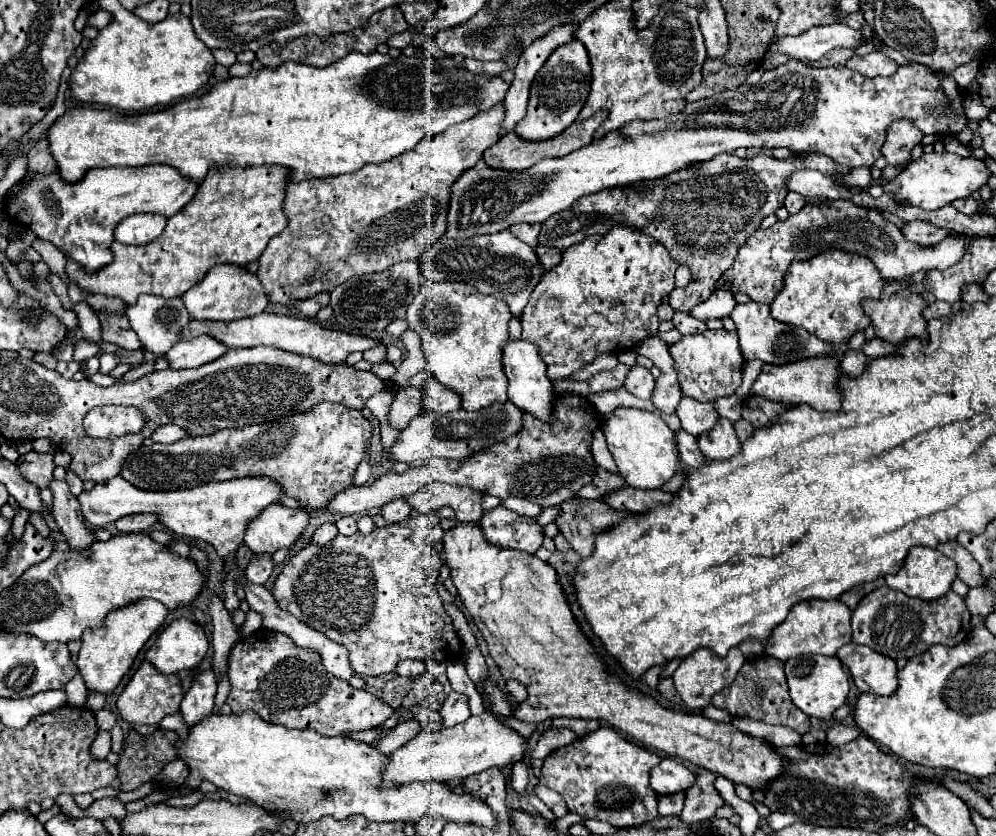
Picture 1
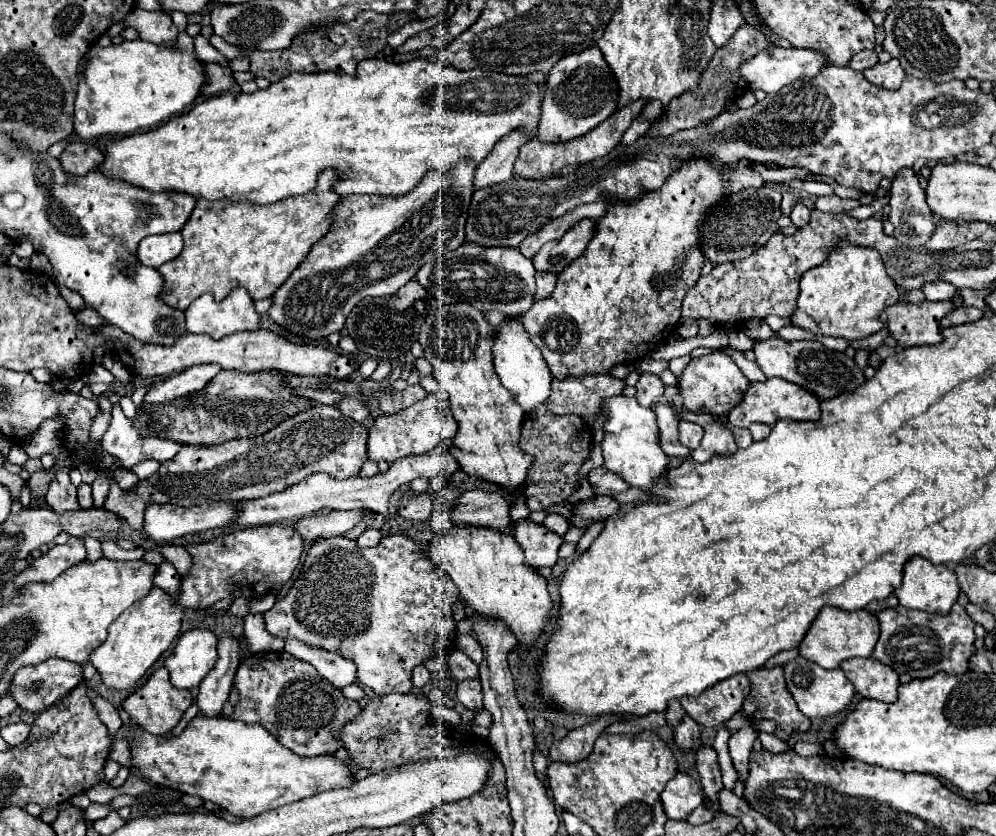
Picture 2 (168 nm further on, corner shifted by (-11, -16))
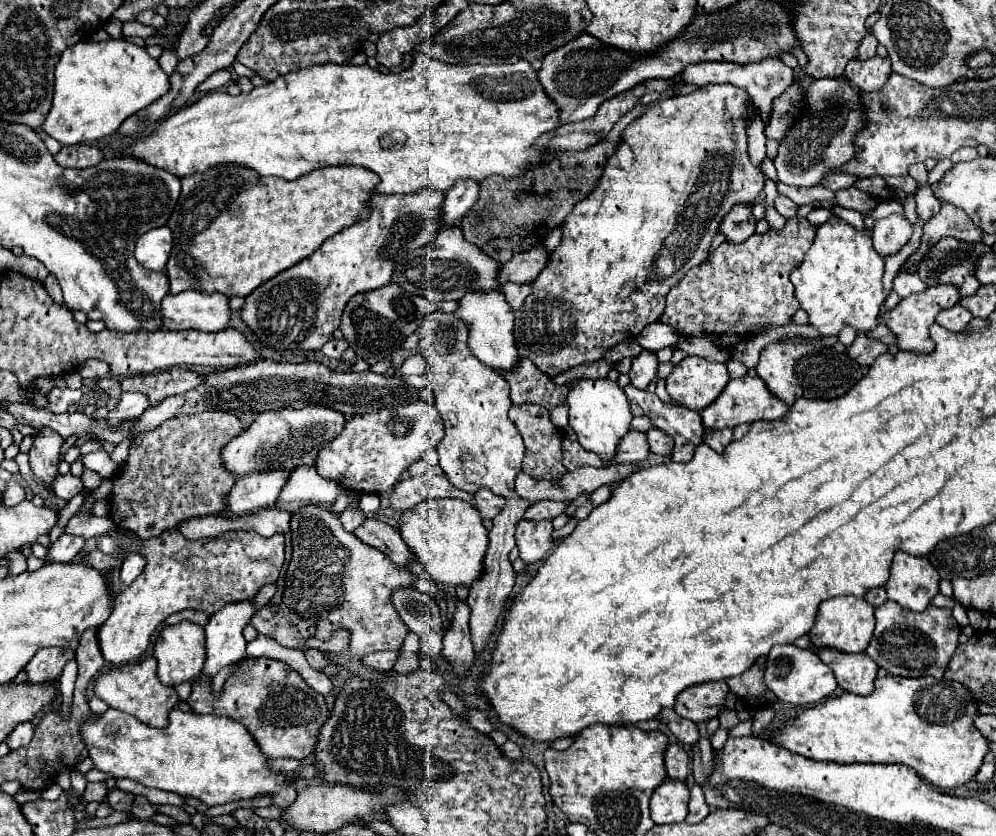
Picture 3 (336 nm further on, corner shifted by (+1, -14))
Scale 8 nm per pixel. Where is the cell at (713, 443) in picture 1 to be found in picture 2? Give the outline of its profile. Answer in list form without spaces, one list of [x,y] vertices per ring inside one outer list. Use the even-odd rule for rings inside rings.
[[[706,424],[700,446],[692,450],[692,460],[708,462],[714,454],[732,454],[732,452],[736,452],[732,432],[728,428],[722,428],[720,424]]]

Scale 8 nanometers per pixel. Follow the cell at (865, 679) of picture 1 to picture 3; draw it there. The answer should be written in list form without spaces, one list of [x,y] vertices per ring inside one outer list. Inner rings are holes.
[[[820,648],[816,650],[816,654],[826,666],[832,668],[842,690],[860,696],[872,694],[878,666],[868,654],[842,654],[832,648]]]

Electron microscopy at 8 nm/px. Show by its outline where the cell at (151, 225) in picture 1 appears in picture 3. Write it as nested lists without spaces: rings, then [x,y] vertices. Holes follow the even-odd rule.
[[[160,226],[154,228],[146,234],[142,234],[136,240],[136,248],[134,248],[134,256],[136,260],[154,272],[162,272],[166,266],[166,260],[170,256],[172,250],[172,234],[168,226]]]

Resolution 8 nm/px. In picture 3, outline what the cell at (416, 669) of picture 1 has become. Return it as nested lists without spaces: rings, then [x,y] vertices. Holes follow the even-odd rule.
[[[409,632],[400,648],[400,658],[398,662],[394,664],[394,672],[400,672],[400,674],[410,674],[414,670],[418,670],[420,666],[419,651],[419,638],[416,634]]]

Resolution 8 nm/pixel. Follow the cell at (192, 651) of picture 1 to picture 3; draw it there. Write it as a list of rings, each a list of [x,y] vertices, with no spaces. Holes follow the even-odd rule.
[[[180,622],[176,626],[164,626],[156,644],[154,644],[154,658],[158,660],[158,678],[162,684],[178,686],[182,682],[190,682],[200,674],[206,658],[204,648],[204,628],[192,622]]]

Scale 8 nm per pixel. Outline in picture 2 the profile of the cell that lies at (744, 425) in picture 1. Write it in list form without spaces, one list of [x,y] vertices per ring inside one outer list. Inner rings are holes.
[[[734,428],[732,434],[734,434],[734,442],[738,448],[748,448],[752,444],[752,436],[750,436],[748,428]]]

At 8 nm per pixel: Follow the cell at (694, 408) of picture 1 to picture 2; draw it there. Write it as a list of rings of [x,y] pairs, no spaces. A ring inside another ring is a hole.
[[[680,422],[678,424],[678,440],[682,446],[686,446],[690,450],[698,448],[702,434],[704,434],[704,430],[698,424],[692,424],[692,422]]]

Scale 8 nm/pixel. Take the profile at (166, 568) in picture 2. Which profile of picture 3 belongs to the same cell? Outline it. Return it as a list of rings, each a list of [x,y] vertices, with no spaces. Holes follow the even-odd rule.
[[[128,554],[120,570],[120,580],[128,586],[132,580],[136,580],[144,572],[144,566],[146,566],[146,558],[142,558],[140,554]]]

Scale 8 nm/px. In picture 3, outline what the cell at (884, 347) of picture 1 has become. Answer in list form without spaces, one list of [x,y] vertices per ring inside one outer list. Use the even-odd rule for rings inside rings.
[[[858,334],[858,338],[854,340],[854,344],[848,348],[850,358],[854,358],[856,362],[860,362],[860,366],[870,366],[882,352],[886,352],[886,344],[868,338],[866,334]]]

